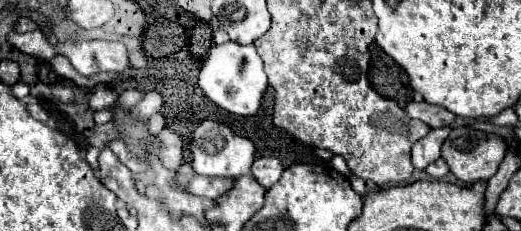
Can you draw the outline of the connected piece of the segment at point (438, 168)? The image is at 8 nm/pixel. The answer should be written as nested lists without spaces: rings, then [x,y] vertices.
[[[438,159],[438,161],[434,161],[432,165],[428,165],[428,167],[426,167],[426,173],[428,173],[428,175],[432,175],[434,179],[444,177],[448,171],[450,171],[450,169],[448,169],[448,165],[446,165],[446,161],[444,161],[444,159]]]

